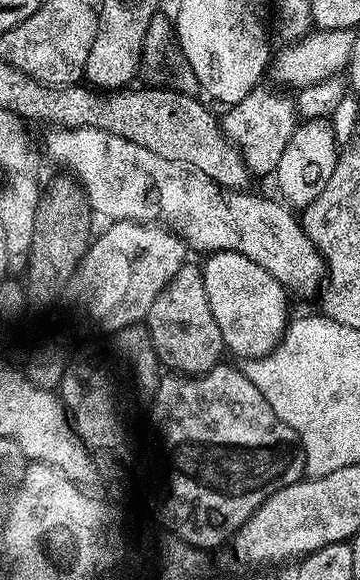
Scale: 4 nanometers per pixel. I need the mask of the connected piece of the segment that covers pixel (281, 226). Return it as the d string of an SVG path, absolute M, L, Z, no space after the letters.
M66 129L66 147L62 149L62 155L64 158L59 164L74 169L72 171L84 186L84 194L88 197L93 214L100 216L101 213L112 221L159 223L189 246L192 244L194 248L201 249L204 255L241 253L246 255L246 259L258 263L258 267L270 271L270 275L274 275L274 279L278 279L278 283L293 294L312 293L316 288L319 290L325 280L324 257L310 239L310 235L306 235L297 214L295 217L292 214L295 212L279 200L276 202L268 197L259 197L256 193L244 193L248 191L240 187L228 189L227 186L210 179L206 171L190 167L190 163L166 159L146 147L138 147L138 143L130 143L130 139L122 139L122 135L114 135L101 129Z

